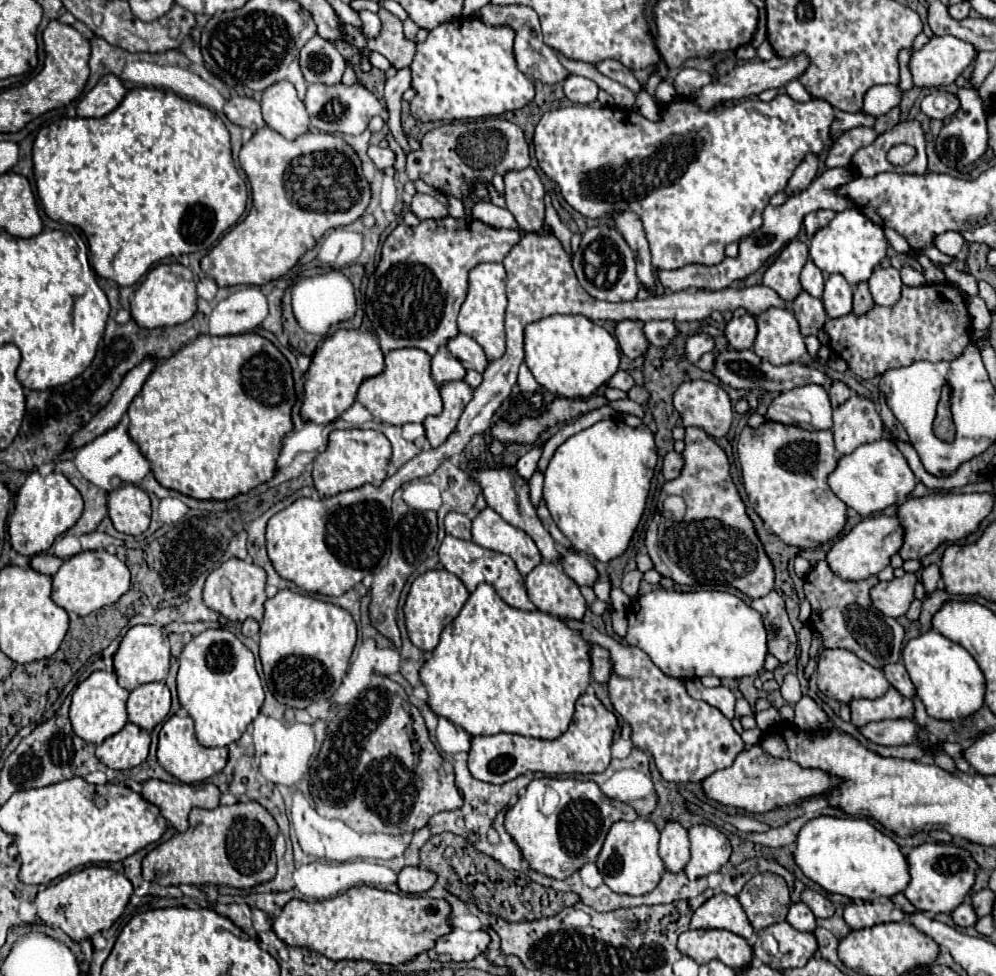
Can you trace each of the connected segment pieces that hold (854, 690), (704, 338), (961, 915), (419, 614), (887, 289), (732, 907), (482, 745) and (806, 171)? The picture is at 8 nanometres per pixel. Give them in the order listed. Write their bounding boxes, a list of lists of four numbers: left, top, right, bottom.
[[817,649,889,703],[685,335,713,363],[953,901,977,927],[405,569,469,651],[867,267,903,307],[691,893,755,941],[469,687,617,783],[785,155,817,197]]

